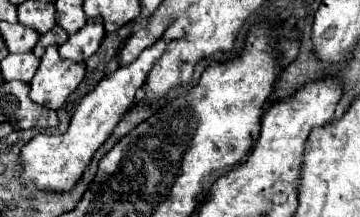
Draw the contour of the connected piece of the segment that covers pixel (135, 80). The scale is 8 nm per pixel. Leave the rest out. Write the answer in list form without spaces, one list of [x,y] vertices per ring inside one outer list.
[[[186,19],[174,21],[166,29],[166,35],[162,35],[162,39],[156,41],[152,47],[144,49],[134,63],[118,67],[116,71],[106,75],[88,95],[84,95],[84,99],[80,101],[80,105],[76,107],[76,111],[72,115],[72,123],[66,133],[54,135],[54,137],[42,133],[42,135],[36,135],[28,145],[24,145],[22,147],[22,169],[20,169],[18,179],[26,181],[26,183],[34,179],[38,189],[52,189],[52,191],[72,189],[72,185],[76,185],[76,181],[82,177],[84,169],[88,167],[88,163],[94,157],[94,153],[98,151],[98,147],[108,139],[108,135],[114,131],[118,121],[124,117],[124,113],[136,101],[136,93],[146,83],[148,71],[152,69],[154,61],[158,57],[162,57],[166,43],[182,37],[186,25],[188,25]]]

